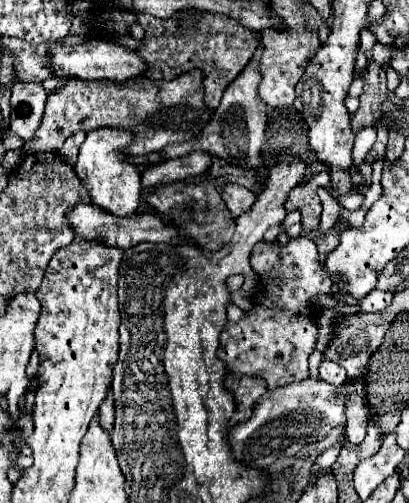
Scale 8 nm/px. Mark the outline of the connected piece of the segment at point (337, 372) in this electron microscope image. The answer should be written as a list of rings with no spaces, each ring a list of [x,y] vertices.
[[[322,360],[320,364],[320,378],[332,386],[340,386],[344,384],[348,378],[346,378],[346,372],[342,366],[338,366],[336,362],[330,362],[330,360]]]

